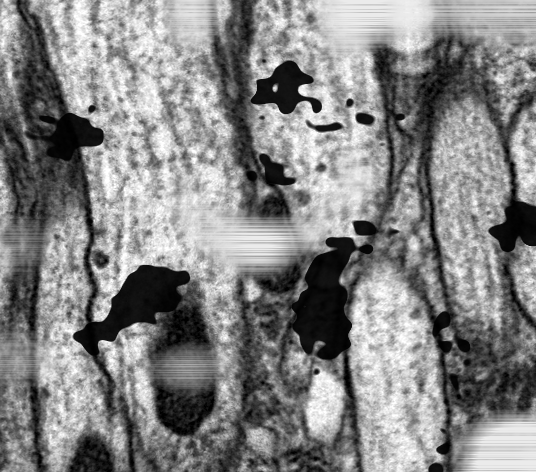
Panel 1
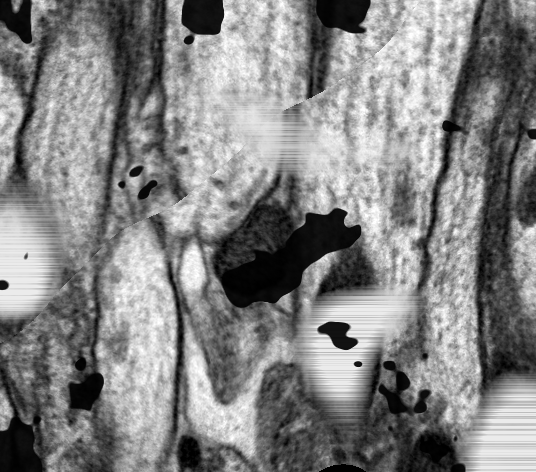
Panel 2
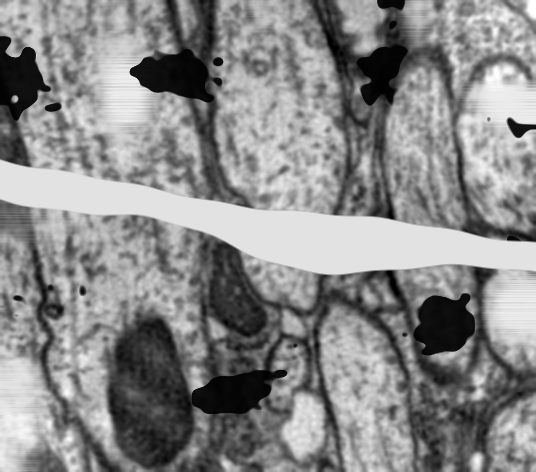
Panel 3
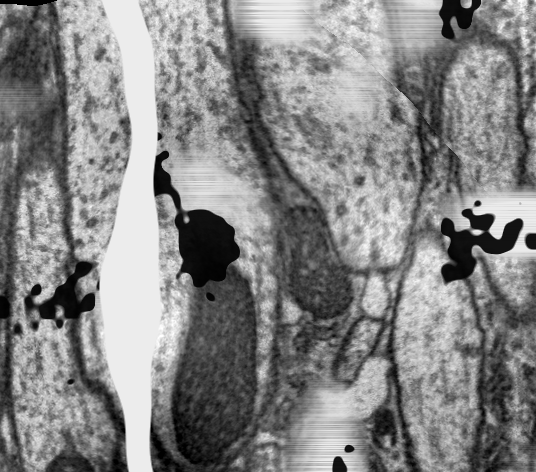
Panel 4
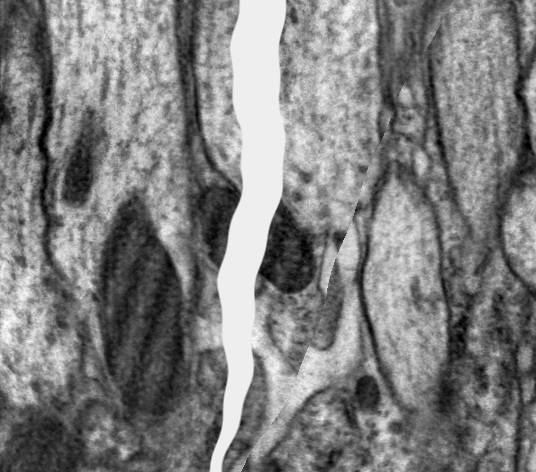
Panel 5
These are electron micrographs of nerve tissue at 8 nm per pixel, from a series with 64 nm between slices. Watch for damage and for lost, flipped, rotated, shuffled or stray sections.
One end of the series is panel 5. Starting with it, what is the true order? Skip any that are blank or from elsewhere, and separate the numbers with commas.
5, 2, 4, 3, 1

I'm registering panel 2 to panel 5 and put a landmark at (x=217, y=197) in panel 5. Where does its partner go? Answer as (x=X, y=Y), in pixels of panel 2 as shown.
(x=274, y=214)

